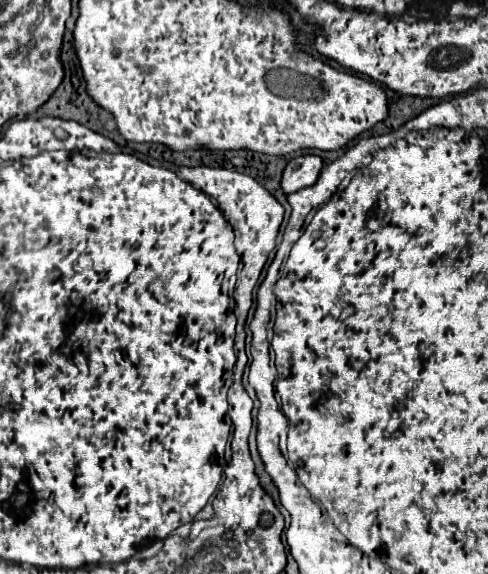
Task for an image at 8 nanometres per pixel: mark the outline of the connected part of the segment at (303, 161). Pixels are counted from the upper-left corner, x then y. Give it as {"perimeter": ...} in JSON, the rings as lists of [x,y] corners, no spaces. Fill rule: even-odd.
{"perimeter":[[[304,154],[304,156],[296,156],[288,162],[288,166],[284,168],[282,174],[282,190],[286,194],[296,192],[304,186],[312,186],[318,180],[318,174],[322,170],[322,160],[314,154]]]}

